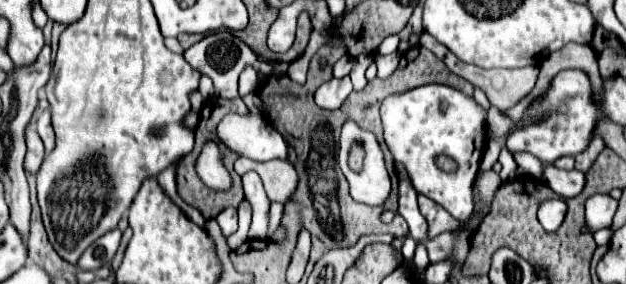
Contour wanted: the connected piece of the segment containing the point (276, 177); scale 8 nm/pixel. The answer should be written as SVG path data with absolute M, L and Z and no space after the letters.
M240 157L234 163L234 170L240 176L249 171L257 171L263 179L265 193L271 201L287 203L289 197L293 195L293 189L297 187L297 171L285 159L271 159L265 163L257 163Z

